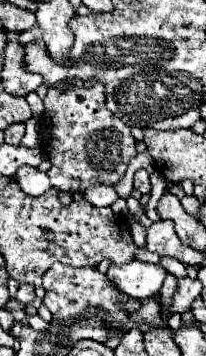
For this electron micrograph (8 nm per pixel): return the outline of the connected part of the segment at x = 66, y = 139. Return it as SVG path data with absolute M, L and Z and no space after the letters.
M78 81L78 85L72 85L66 91L48 89L48 95L44 97L44 115L40 119L40 127L42 127L44 151L52 161L52 169L48 171L48 177L52 187L60 191L84 193L90 185L96 183L114 185L124 175L128 161L138 153L136 139L130 135L130 127L122 123L112 111L106 109L106 95L102 83L96 83L94 87L84 87Z

